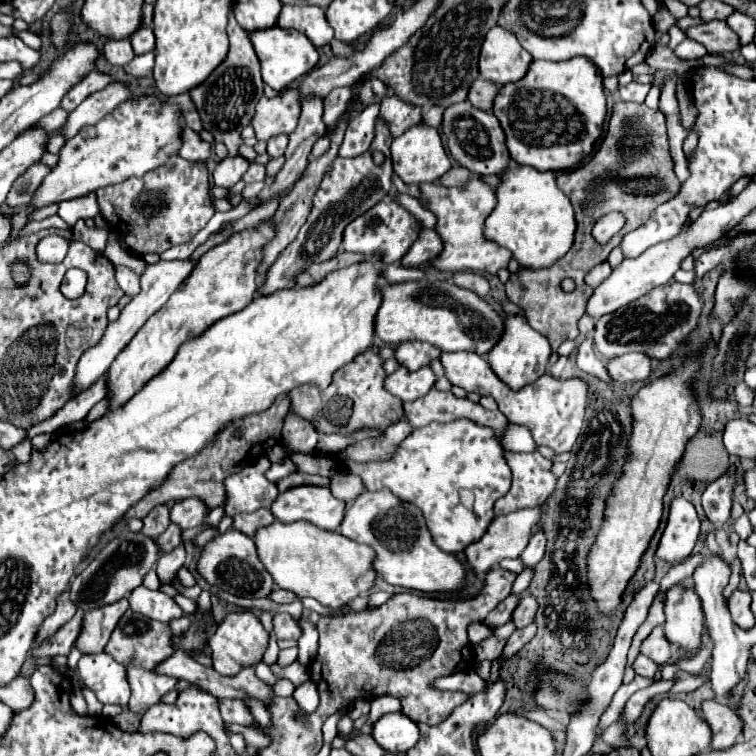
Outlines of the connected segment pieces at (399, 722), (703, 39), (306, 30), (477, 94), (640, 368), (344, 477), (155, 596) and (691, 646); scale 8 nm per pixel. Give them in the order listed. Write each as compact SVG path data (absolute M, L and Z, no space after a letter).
M384 714L376 724L372 724L374 740L386 752L408 752L418 742L418 726L406 714Z
M712 20L700 26L692 26L686 30L686 36L698 40L708 54L726 54L740 48L738 34L722 20Z
M282 4L282 12L278 16L280 28L294 28L310 38L310 42L320 48L334 38L330 24L326 22L326 14L318 6L292 6Z
M476 78L476 80L472 82L470 90L468 90L468 102L472 102L474 108L490 110L496 92L498 92L498 86L496 86L496 84L490 84L488 80Z
M632 352L632 354L624 354L618 358L612 358L606 366L610 378L618 384L626 384L626 382L636 382L636 380L644 380L650 374L650 362L648 356L642 352Z
M336 474L332 478L332 486L328 486L328 488L338 500L344 500L346 504L352 504L354 498L364 490L362 480L358 480L358 476L350 476L350 474Z
M138 586L134 592L130 592L128 600L134 612L164 624L170 624L172 620L178 620L184 616L182 608L160 590L146 590L144 586Z
M678 586L670 588L666 594L664 614L664 634L668 642L676 644L682 652L698 652L702 644L704 616L694 590L684 590Z

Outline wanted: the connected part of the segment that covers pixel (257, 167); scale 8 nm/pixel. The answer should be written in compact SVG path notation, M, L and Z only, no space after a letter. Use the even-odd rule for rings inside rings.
M252 162L252 164L250 164L250 168L248 168L248 172L244 174L244 178L242 178L242 180L244 180L246 184L250 184L250 182L264 180L264 176L266 176L266 166Z

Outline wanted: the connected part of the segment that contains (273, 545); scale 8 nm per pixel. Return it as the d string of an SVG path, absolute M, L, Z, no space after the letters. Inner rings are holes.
M274 522L270 526L258 528L252 540L256 544L260 562L270 572L274 582L280 588L294 592L298 598L310 596L324 606L338 608L348 600L362 596L374 584L374 552L366 544L352 542L340 532L322 530L308 522Z

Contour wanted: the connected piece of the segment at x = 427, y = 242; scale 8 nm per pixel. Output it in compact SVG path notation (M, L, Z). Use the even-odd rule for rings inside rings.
M424 228L422 234L418 236L418 240L412 244L412 248L402 258L402 266L406 266L406 268L424 266L424 264L432 262L442 252L442 248L444 248L444 242L438 236L438 232Z

